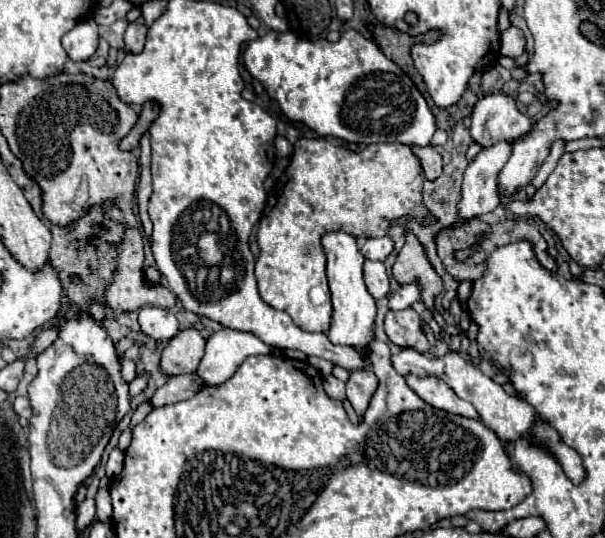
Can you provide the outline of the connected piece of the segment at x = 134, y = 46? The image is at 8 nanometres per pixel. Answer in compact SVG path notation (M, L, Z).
M129 22L125 30L125 48L129 48L131 52L139 52L147 38L147 30L149 28L143 22Z

